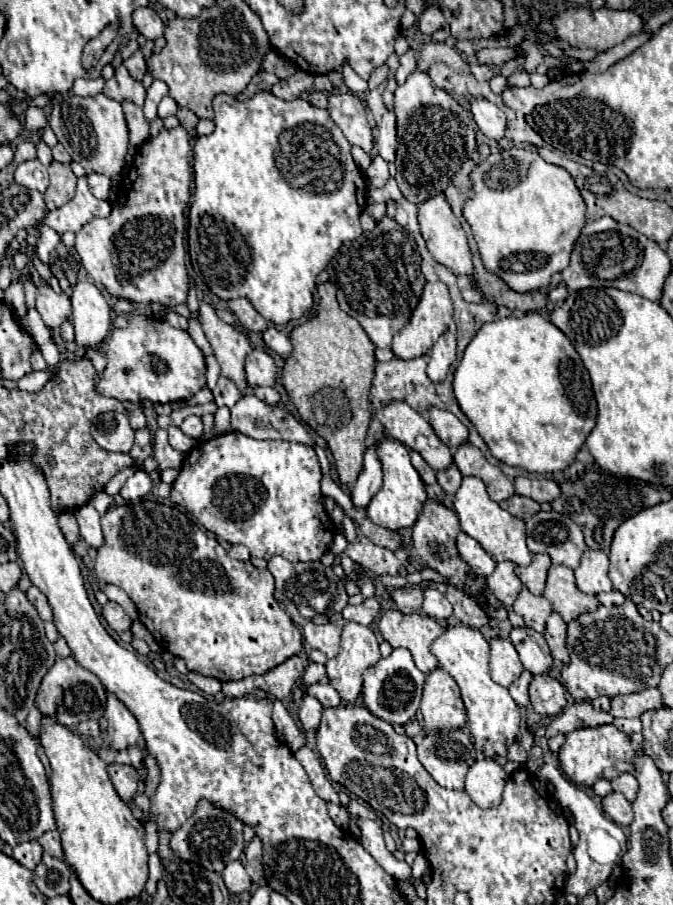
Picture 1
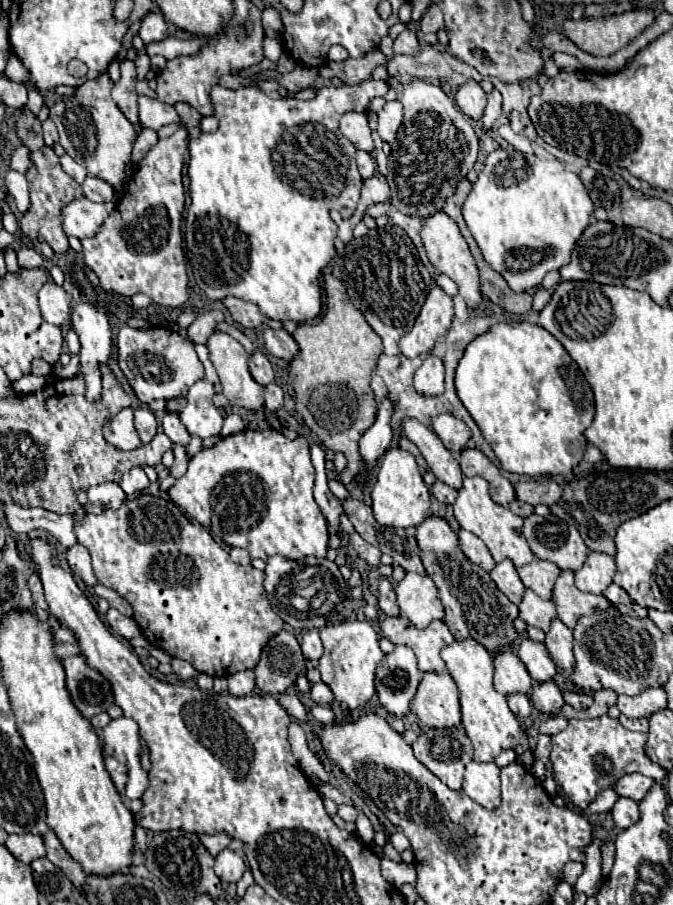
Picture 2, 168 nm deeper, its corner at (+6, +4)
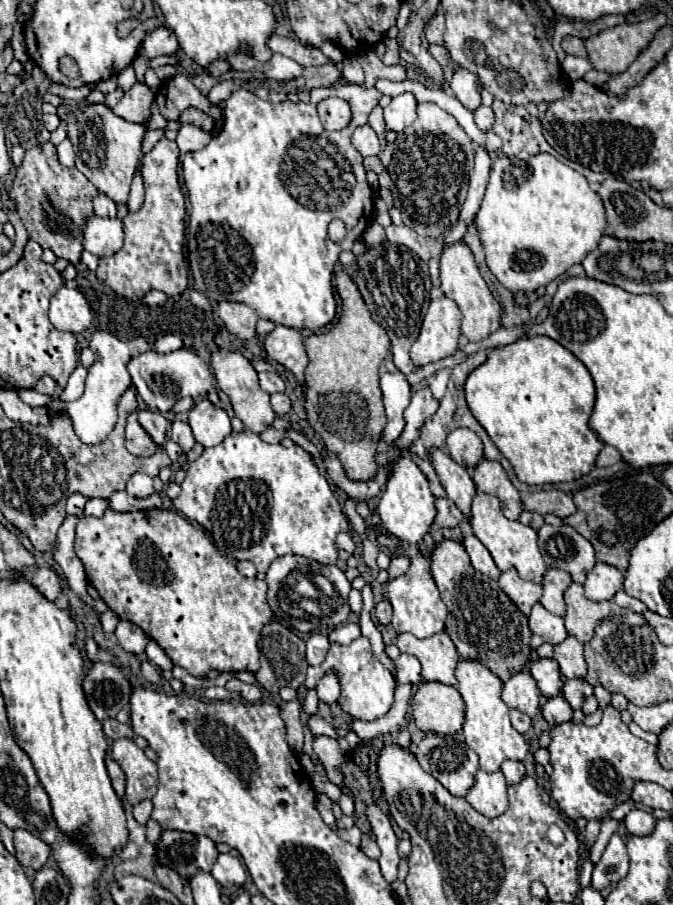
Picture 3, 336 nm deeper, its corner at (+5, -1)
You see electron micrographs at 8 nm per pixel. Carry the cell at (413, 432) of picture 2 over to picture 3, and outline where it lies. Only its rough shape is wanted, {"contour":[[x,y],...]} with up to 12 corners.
{"contour":[[442,449],[430,461],[448,499],[468,515],[476,485]]}

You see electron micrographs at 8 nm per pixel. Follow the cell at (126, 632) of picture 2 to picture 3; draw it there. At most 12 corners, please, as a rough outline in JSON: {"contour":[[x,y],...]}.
{"contour":[[120,621],[114,635],[122,649],[142,655],[146,633],[130,621]]}

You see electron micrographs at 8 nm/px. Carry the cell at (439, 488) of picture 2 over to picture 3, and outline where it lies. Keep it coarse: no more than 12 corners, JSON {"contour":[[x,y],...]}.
{"contour":[[448,497],[436,499],[440,527],[456,527],[462,511]]}

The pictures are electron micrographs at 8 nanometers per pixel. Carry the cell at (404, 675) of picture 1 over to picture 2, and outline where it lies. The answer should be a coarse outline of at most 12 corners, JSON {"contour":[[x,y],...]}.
{"contour":[[409,646],[377,668],[381,706],[403,716],[423,672]]}

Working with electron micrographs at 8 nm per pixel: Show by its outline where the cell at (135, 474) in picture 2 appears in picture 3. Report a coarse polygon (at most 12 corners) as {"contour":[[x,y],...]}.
{"contour":[[134,473],[126,485],[132,497],[150,497],[152,479]]}

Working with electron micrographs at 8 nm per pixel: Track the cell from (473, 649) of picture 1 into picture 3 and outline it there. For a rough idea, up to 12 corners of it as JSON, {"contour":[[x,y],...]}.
{"contour":[[480,661],[454,673],[466,703],[466,745],[480,769],[522,761],[524,737],[500,699],[502,681]]}

